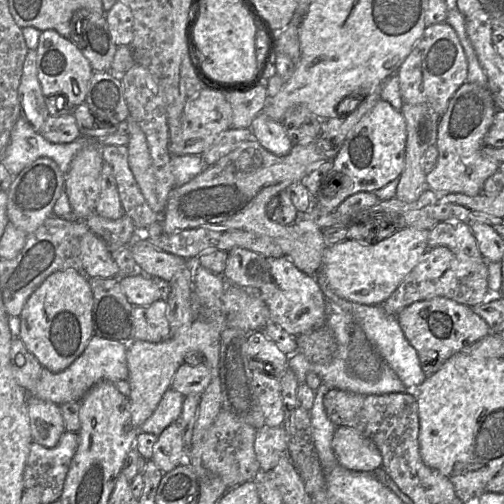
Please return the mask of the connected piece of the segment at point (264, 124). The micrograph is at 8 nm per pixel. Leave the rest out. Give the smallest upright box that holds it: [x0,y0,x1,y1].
[250,113,293,156]

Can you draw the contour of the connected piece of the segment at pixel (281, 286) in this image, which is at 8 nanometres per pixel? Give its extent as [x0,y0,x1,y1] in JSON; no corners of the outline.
[258,256,326,336]

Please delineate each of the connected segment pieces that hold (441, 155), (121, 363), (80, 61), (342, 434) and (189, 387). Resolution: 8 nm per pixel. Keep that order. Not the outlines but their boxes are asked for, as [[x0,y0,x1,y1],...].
[[426,82,499,196],[32,335,129,405],[36,29,94,109],[332,426,382,472],[170,361,211,397]]

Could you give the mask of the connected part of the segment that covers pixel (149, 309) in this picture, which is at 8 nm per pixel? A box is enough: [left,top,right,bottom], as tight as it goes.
[132,298,171,343]

